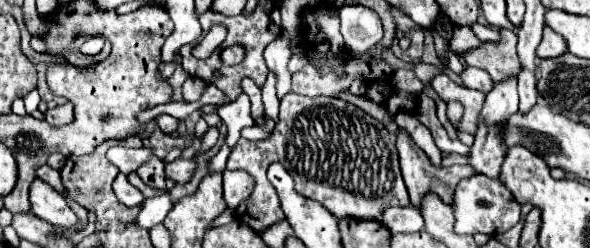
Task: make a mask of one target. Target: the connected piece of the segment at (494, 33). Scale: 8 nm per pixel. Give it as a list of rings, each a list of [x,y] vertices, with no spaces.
[[[478,22],[472,24],[470,28],[480,41],[483,40],[481,42],[498,41],[500,39],[499,30],[494,30],[490,27],[483,26]]]

